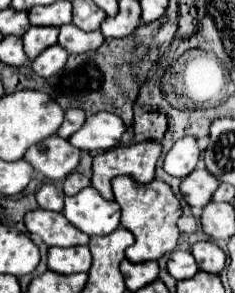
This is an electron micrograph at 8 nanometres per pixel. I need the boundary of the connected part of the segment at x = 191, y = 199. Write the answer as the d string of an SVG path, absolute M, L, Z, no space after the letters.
M195 169L181 181L181 195L189 207L205 207L211 201L213 191L219 187L217 179L205 169Z

